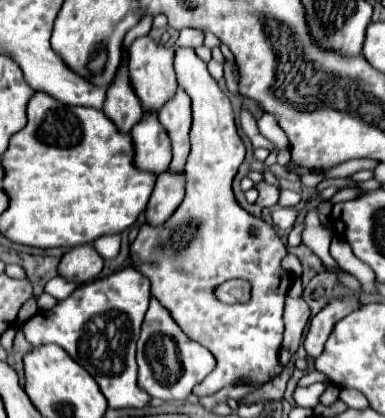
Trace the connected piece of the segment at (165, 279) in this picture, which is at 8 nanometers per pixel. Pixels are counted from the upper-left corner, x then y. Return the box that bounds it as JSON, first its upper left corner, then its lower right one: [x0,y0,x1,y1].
[131,48,291,396]

